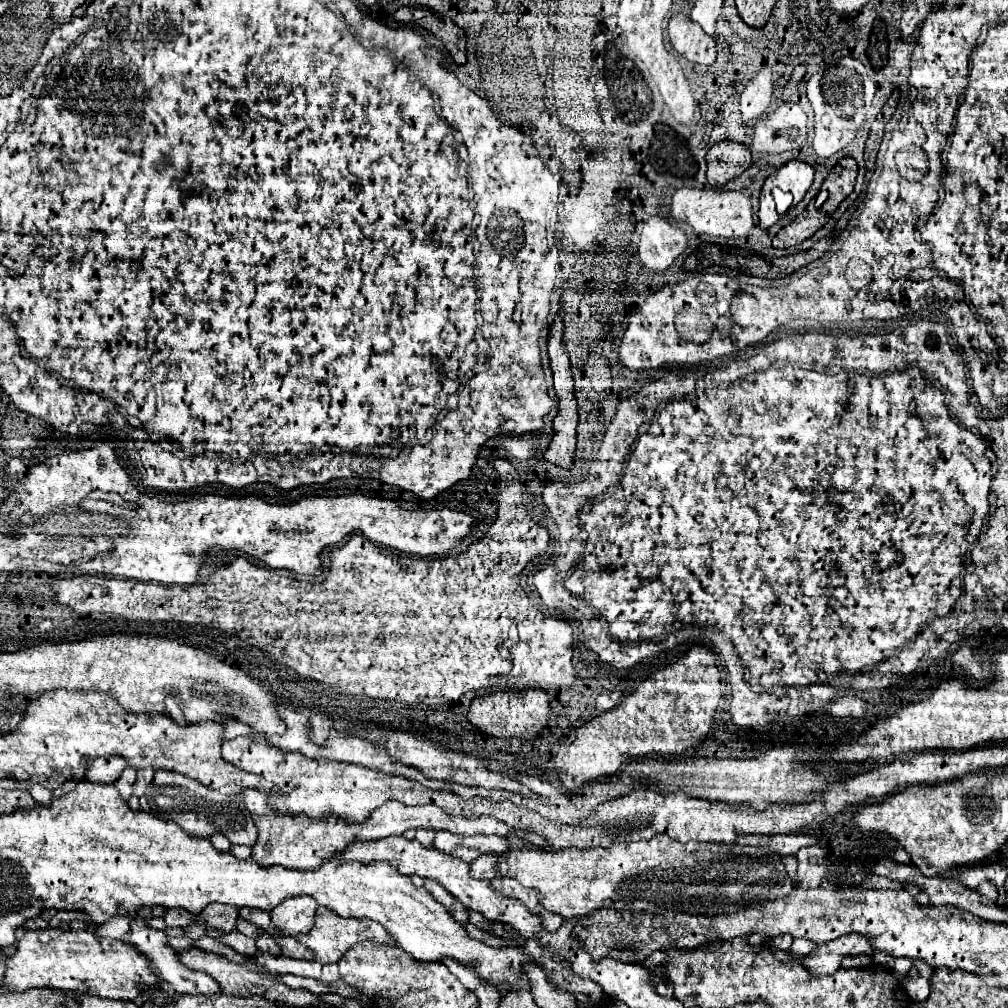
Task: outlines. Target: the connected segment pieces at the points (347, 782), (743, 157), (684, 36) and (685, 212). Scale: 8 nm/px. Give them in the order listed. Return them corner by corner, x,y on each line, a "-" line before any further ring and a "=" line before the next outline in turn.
290,755
290,761
280,765
280,775
284,781
296,781
298,787
286,795
266,793
268,799
280,811
304,811
312,819
320,819
322,813
338,813
348,821
364,821
376,807
380,807
388,799
396,799
404,803
402,783
406,777
386,775
382,771
374,771
362,765
330,761
330,759
308,759
304,755
=
720,141
708,151
708,183
726,185
752,165
750,151
734,141
=
674,15
668,23
668,37
676,53
698,65
712,65
716,61
716,43
686,15
=
678,189
672,197
670,215
676,221
688,223
696,233
706,233
712,237
740,237
740,231
752,229
752,203
750,197
740,191
702,191
702,189

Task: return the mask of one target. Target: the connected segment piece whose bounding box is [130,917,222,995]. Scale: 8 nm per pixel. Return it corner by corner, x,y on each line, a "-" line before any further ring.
140,917
130,921
130,943
136,945
142,953
146,953
152,959
154,967
160,973
160,979
164,979
174,991
184,993
184,989
188,989
188,985
194,983
200,987
196,987
198,991
192,995
222,993
222,987
218,985
218,981
208,977
206,973
184,967
178,957
178,951
170,947
168,935
164,931
152,929

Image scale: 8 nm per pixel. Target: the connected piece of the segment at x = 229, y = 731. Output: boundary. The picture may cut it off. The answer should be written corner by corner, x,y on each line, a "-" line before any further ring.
224,717
222,727
224,727
228,739
234,739
234,737
238,737
238,735
258,735
252,727
248,727
248,725
244,725
244,723
238,723
238,721
230,719
230,717

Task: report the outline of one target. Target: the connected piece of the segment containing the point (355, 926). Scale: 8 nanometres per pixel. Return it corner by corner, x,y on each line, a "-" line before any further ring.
318,907
315,921
312,933
302,935
300,943
306,943
310,949
314,949
318,963
336,963
350,947
354,947
356,943
364,943
364,941
396,947
396,943
392,943
392,937
388,935
388,931
384,931
384,927
380,927
378,923
368,921
368,919
344,919
336,913
332,913
328,907

